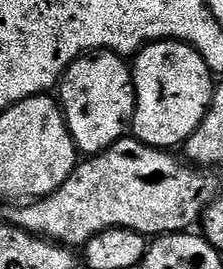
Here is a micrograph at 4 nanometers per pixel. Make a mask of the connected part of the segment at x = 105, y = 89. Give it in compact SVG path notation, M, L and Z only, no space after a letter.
M112 50L90 52L66 68L59 83L59 105L73 142L82 155L102 154L130 133L137 107L137 93L130 63Z

